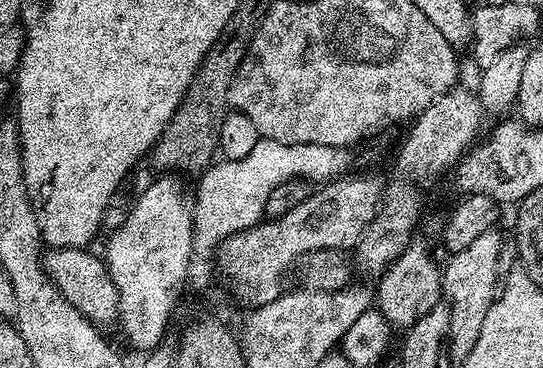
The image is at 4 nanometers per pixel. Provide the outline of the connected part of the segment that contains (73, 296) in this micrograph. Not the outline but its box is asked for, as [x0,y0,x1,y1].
[44,247,121,326]

